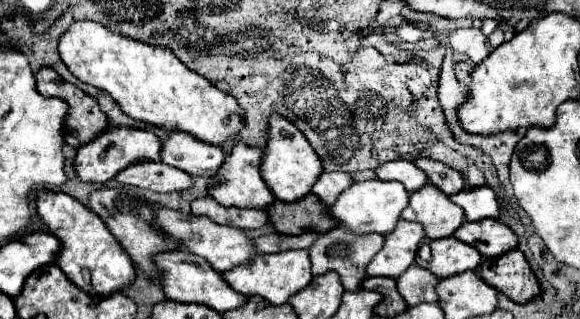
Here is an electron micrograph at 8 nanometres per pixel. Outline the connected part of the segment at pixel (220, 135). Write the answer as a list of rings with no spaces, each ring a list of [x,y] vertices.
[[[79,20],[59,40],[59,54],[65,66],[85,84],[105,90],[121,106],[121,110],[159,128],[183,130],[195,138],[221,146],[243,126],[243,108],[237,100],[215,88],[209,80],[189,70],[169,48],[149,46],[145,42],[119,36],[101,22]]]

